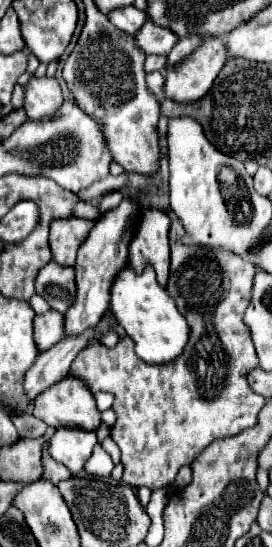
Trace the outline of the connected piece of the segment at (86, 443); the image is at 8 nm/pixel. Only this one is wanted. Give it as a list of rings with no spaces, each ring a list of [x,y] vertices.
[[[66,427],[54,431],[48,441],[48,453],[52,459],[64,463],[72,475],[78,475],[92,455],[92,445],[96,445],[94,431]]]

